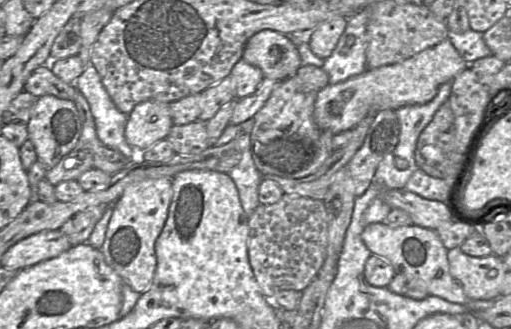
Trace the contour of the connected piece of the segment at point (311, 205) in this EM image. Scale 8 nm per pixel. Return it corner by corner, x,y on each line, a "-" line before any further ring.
287,195
270,205
259,204
249,217
248,257
266,297
283,290
305,290
322,268
328,242
328,215
322,200

